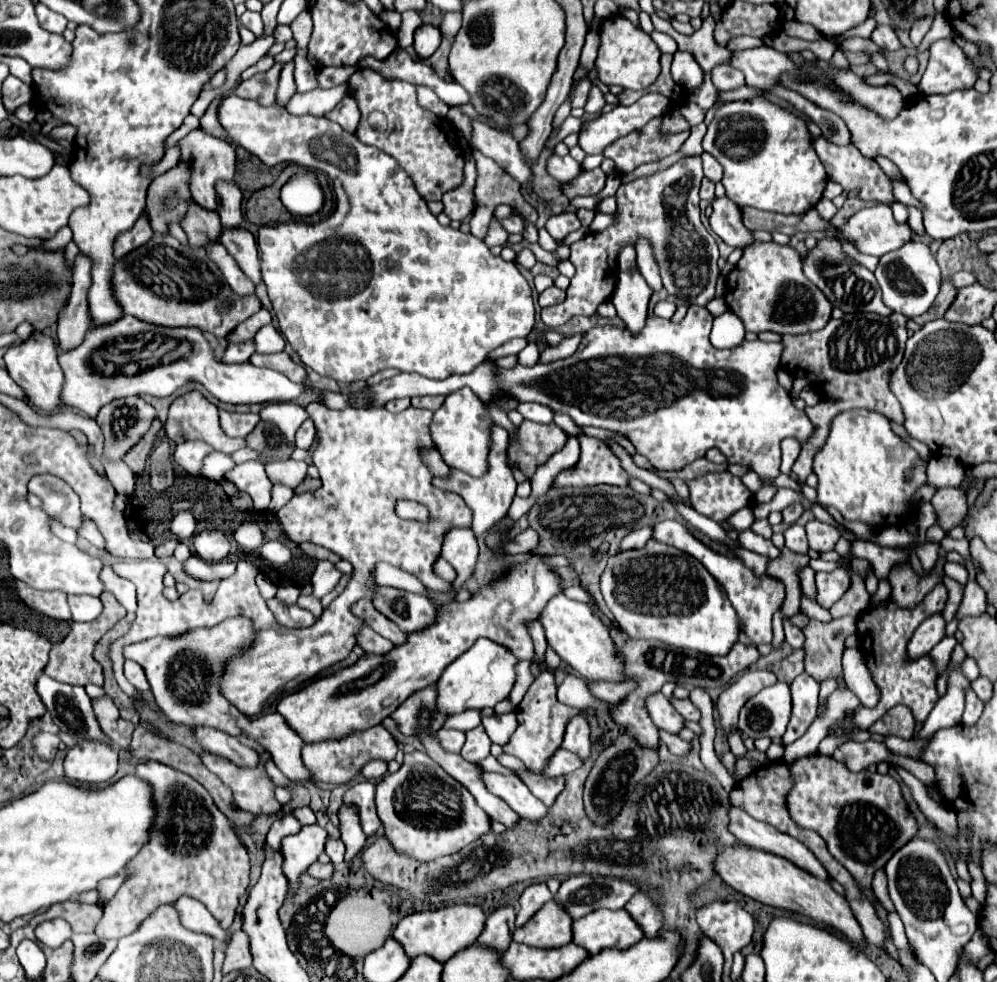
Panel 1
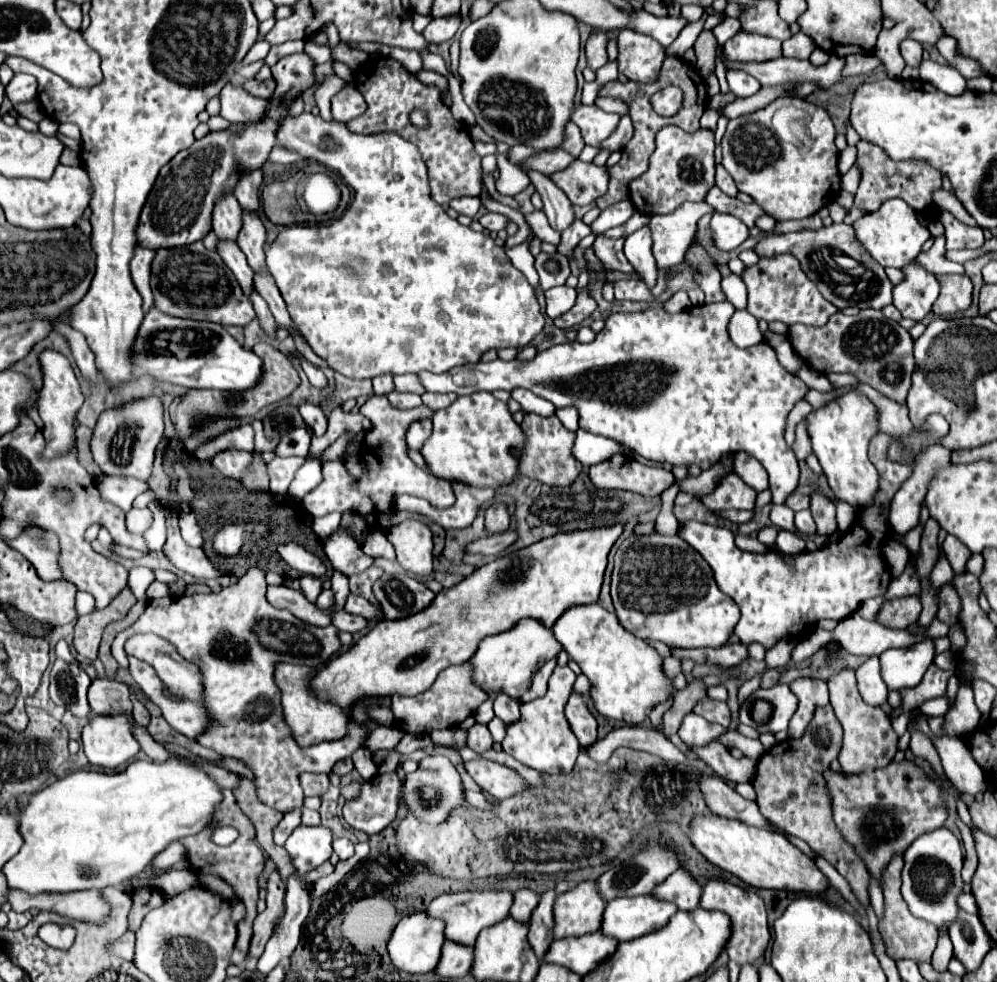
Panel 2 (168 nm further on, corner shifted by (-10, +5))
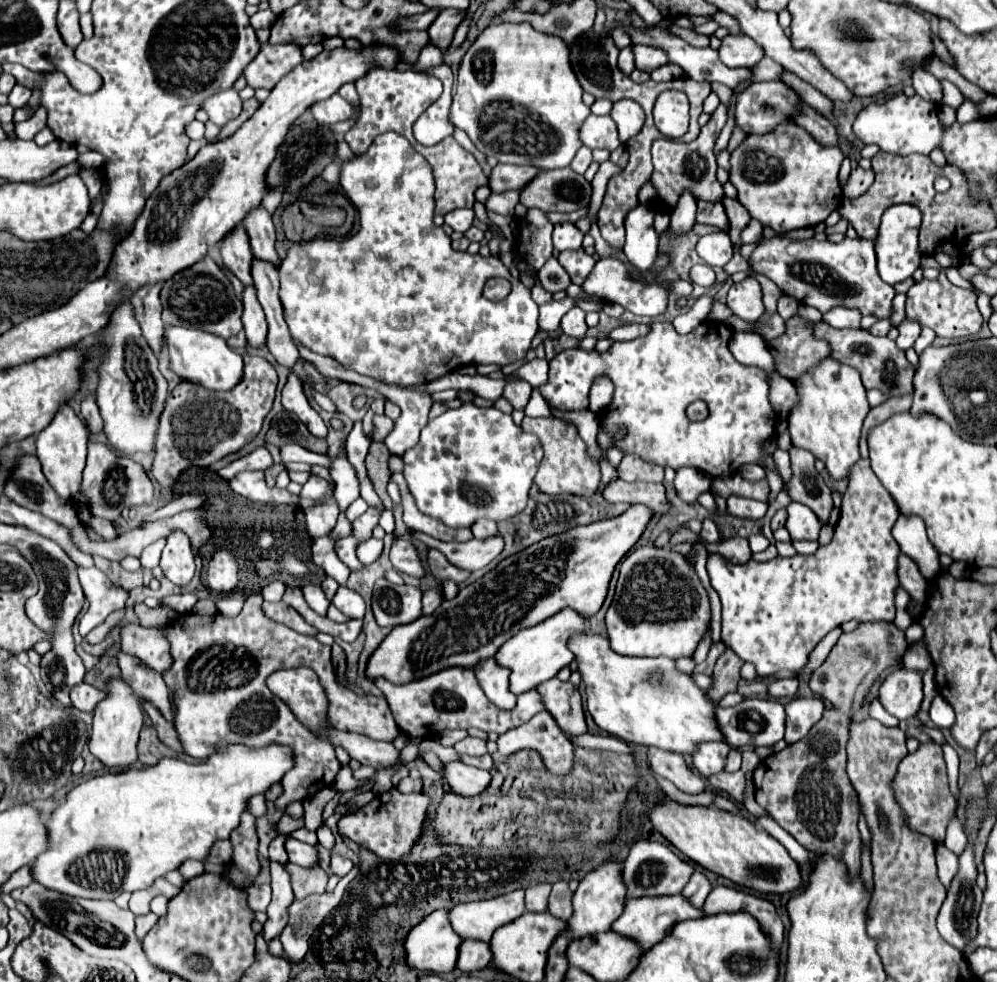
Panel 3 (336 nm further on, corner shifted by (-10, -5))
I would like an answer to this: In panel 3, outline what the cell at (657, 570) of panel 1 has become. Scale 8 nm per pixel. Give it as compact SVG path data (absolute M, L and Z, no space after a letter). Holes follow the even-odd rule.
M635 547L623 559L613 603L605 615L611 649L639 657L689 657L695 653L711 619L709 595L693 565L669 549Z

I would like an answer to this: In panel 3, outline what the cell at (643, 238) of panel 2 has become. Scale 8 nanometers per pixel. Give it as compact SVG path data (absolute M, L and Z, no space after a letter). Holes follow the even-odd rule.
M637 205L625 217L627 241L623 253L639 271L651 269L657 257L657 233L653 229L655 209L651 205Z

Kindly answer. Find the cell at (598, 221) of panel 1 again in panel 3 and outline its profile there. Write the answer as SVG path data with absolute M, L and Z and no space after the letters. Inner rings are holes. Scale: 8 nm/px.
M685 189L679 195L679 201L675 205L675 209L671 211L671 223L669 229L673 229L675 235L681 235L685 231L689 231L695 225L695 197L689 189Z

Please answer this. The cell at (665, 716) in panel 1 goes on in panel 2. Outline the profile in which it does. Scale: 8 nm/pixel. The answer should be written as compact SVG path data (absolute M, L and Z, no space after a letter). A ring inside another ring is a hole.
M687 713L679 727L679 737L687 745L705 745L705 743L717 739L721 733L725 733L723 727L709 723L701 715L695 715L695 713Z

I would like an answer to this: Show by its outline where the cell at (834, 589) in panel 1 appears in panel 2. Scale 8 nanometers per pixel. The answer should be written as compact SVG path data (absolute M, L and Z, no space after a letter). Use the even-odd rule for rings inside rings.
M879 433L871 441L869 459L881 475L881 489L875 505L859 509L853 529L843 535L839 543L829 543L817 551L803 551L799 555L791 555L789 561L783 561L773 551L767 555L741 551L727 527L715 527L699 521L679 523L677 535L705 557L715 573L719 589L741 607L741 619L735 627L735 635L741 643L749 645L757 641L771 649L785 635L805 639L819 619L845 619L857 611L865 599L877 597L887 589L891 573L883 561L881 545L883 539L889 537L889 523L887 513L881 513L877 505L889 503L901 483L911 475L911 467L907 463L895 463L889 459L891 443L893 437L885 433Z

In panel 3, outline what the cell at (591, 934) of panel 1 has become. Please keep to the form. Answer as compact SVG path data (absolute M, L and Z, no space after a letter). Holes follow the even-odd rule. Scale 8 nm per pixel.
M671 895L671 897L639 897L639 899L627 899L623 915L613 923L611 929L617 931L617 933L621 933L621 935L627 935L627 937L639 941L643 945L643 949L649 951L653 945L657 945L659 941L663 941L679 921L699 919L699 917L705 917L703 909L693 907L683 895Z

